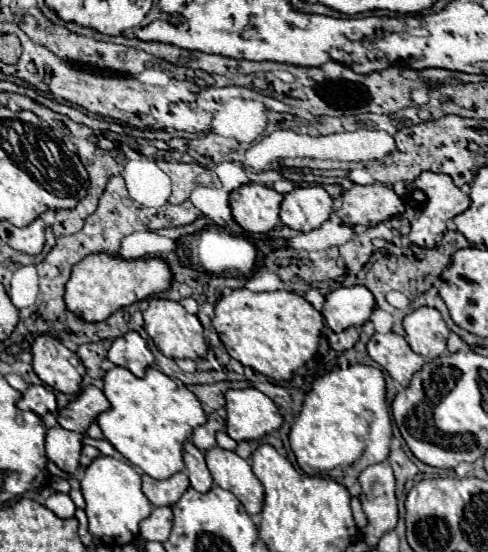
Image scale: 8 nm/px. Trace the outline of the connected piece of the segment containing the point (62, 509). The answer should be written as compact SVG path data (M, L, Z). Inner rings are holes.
M52 494L50 498L46 498L44 504L60 518L70 518L70 516L74 516L74 510L76 510L76 506L68 494Z

